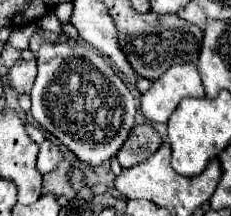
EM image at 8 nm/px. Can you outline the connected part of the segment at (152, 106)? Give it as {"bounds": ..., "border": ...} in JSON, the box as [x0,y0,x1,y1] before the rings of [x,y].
{"bounds":[140,64,204,122],"border":[[[174,64],[152,82],[146,94],[142,94],[140,110],[150,122],[166,122],[178,102],[186,96],[204,96],[200,74],[194,64]]]}

